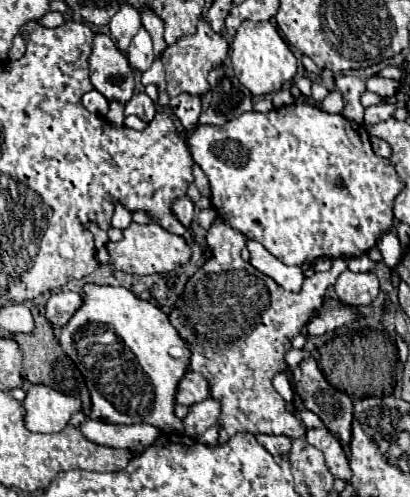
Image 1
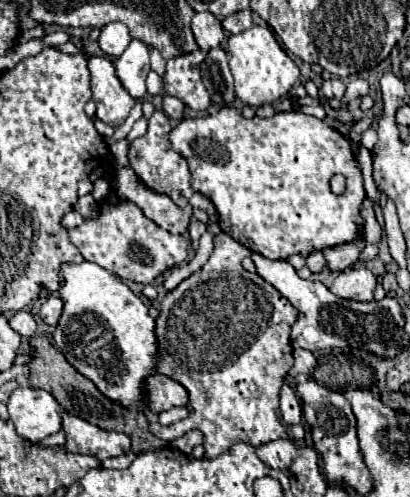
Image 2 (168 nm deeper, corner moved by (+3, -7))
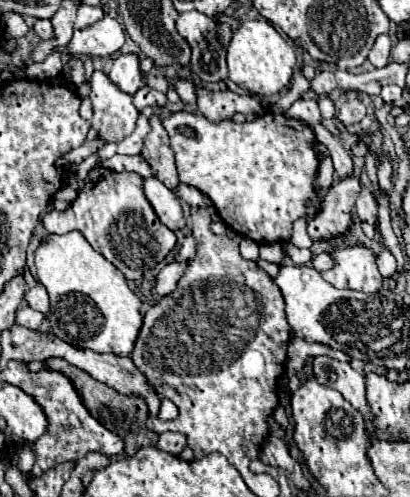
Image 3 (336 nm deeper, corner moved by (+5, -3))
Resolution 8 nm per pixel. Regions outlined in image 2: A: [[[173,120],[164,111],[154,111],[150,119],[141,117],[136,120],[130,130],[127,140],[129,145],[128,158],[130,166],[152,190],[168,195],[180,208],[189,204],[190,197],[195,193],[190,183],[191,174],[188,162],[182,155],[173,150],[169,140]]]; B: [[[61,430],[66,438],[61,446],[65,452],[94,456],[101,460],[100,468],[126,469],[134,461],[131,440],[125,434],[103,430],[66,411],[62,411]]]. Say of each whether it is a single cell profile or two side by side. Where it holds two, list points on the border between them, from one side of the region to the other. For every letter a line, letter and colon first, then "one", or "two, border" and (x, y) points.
A: two, border (147, 119), (145, 132), (130, 145)
B: two, border (130, 451), (128, 450), (122, 455), (110, 456), (101, 460)

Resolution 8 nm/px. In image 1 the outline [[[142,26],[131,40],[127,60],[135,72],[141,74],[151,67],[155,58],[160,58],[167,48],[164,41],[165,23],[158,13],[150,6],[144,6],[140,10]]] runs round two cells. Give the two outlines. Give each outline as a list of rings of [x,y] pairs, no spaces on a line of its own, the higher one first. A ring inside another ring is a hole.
[[[144,6],[140,10],[142,27],[148,31],[149,35],[152,37],[152,45],[154,50],[154,55],[156,58],[160,58],[163,51],[167,48],[164,41],[164,27],[165,23],[158,13],[155,13],[150,6]]]
[[[142,26],[131,40],[127,60],[135,72],[141,74],[151,67],[156,56],[154,55],[152,37]]]

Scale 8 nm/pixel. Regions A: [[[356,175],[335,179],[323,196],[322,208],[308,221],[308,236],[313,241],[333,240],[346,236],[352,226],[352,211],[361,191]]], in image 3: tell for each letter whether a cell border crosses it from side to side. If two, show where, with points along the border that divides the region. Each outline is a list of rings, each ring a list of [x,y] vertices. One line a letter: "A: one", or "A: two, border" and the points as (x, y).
A: one

